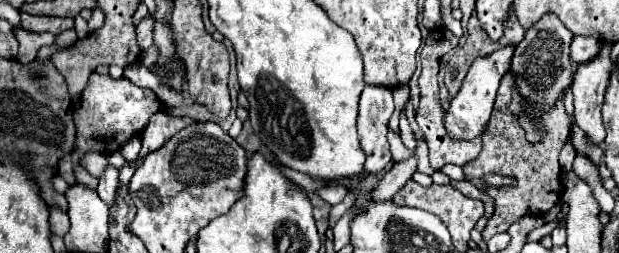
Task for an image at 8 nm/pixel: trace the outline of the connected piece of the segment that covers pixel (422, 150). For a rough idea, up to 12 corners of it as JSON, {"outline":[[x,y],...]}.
{"outline":[[426,144],[417,146],[417,171],[432,176]]}

